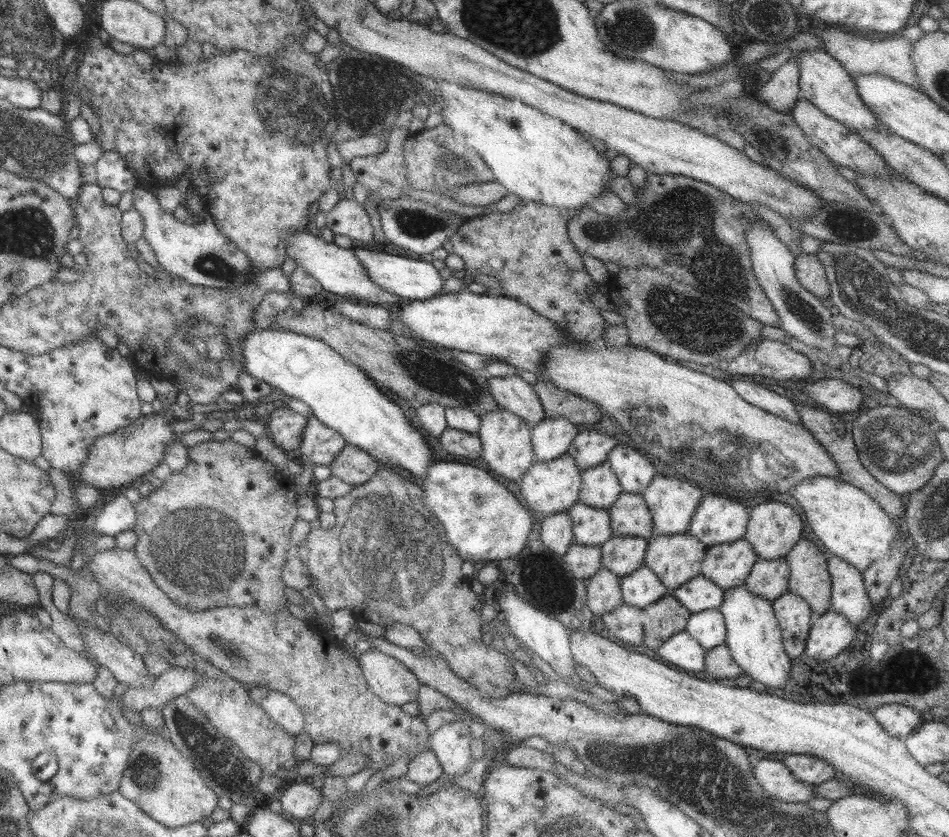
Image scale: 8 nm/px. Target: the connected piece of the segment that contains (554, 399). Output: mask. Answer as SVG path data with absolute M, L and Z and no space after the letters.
M540 379L533 387L549 418L563 417L574 425L595 424L608 418L594 402L585 400L572 392L561 390L545 379Z

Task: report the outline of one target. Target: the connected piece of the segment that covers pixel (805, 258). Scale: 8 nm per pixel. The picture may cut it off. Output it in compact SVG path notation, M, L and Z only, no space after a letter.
M799 253L794 261L794 270L799 283L814 296L824 300L831 296L824 264L814 254Z

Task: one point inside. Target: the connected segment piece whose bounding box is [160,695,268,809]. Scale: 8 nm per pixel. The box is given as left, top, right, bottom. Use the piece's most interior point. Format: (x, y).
(223, 765)

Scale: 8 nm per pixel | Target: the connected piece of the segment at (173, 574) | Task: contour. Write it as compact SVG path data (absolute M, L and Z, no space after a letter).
M210 439L208 442L193 445L189 448L189 464L184 470L173 472L160 487L156 487L149 495L142 496L135 504L137 512L137 524L133 531L138 537L138 542L133 551L136 553L141 565L150 573L154 582L168 595L176 604L184 606L188 610L208 610L223 606L250 606L258 605L265 613L276 613L276 611L288 608L289 601L286 595L288 586L281 578L281 572L287 559L290 558L292 549L291 531L298 520L298 493L294 484L294 477L281 474L274 464L264 461L255 448L247 448L231 439L222 442L215 442Z

